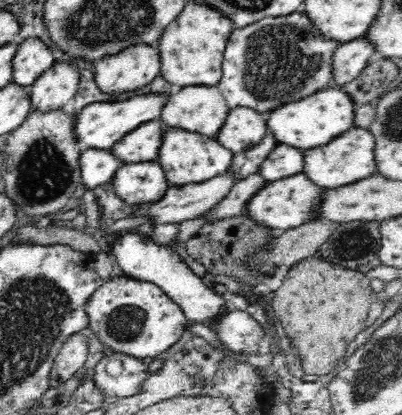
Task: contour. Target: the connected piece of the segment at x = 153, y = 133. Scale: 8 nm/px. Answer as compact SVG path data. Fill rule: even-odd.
M152 120L126 134L112 151L125 163L158 161L163 146L164 133L168 130L162 120Z

